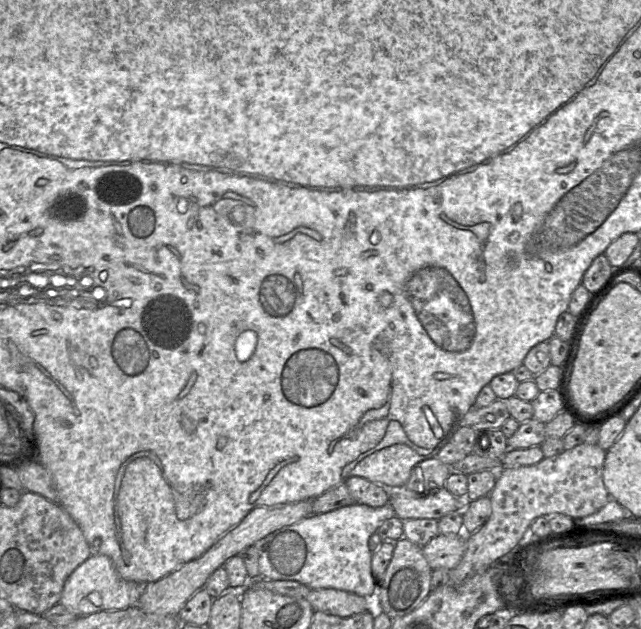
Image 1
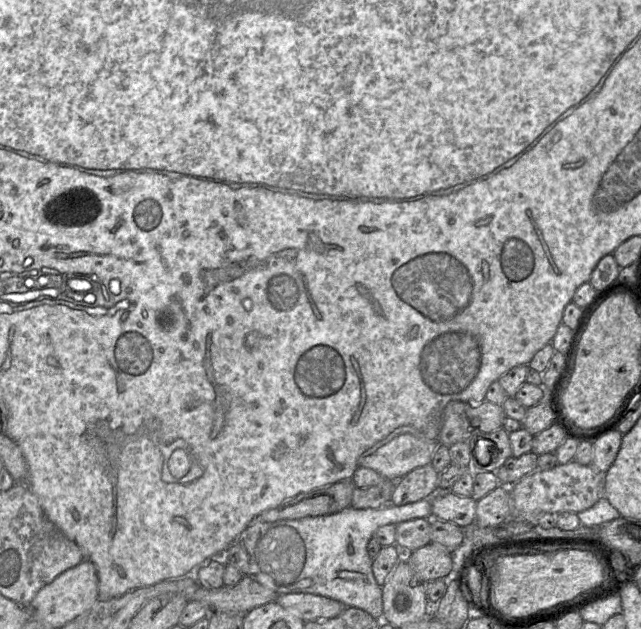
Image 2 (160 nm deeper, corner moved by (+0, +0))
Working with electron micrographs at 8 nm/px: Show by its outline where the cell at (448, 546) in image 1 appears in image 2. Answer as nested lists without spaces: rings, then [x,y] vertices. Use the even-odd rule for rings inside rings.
[[[430,542],[412,551],[408,564],[416,577],[426,583],[447,578],[452,570],[452,557],[445,546]]]

